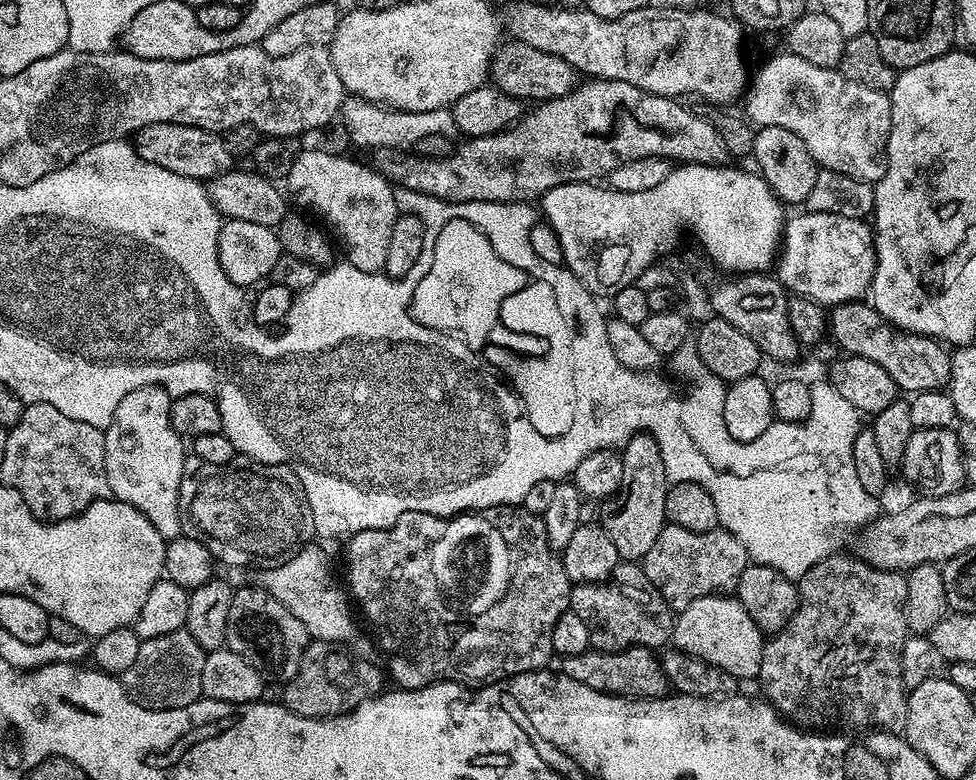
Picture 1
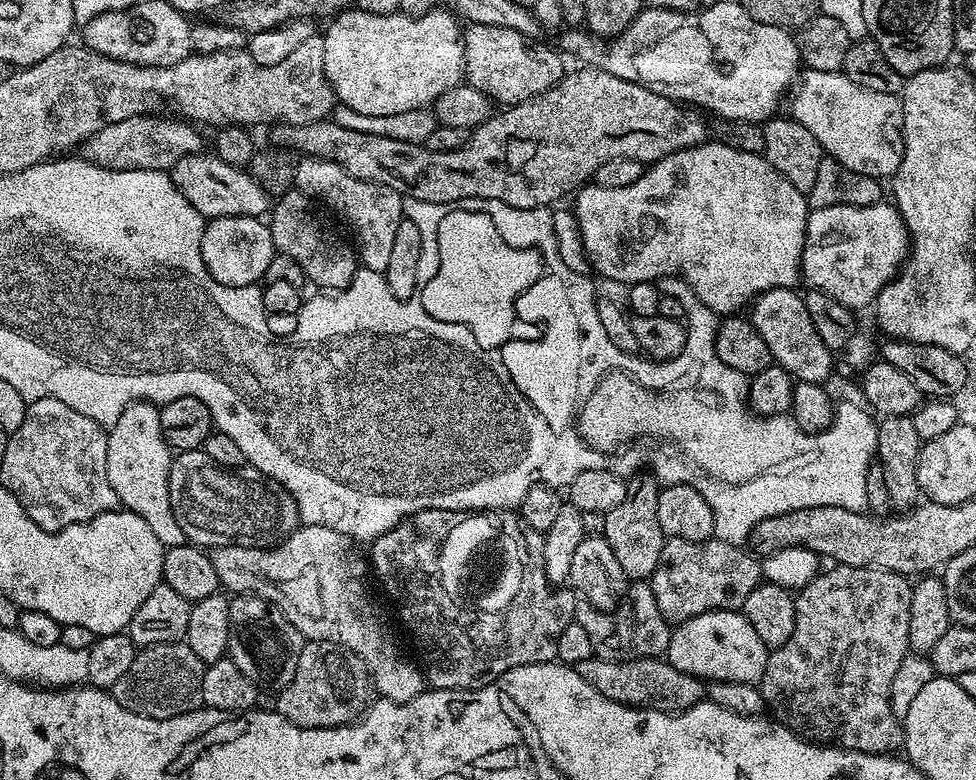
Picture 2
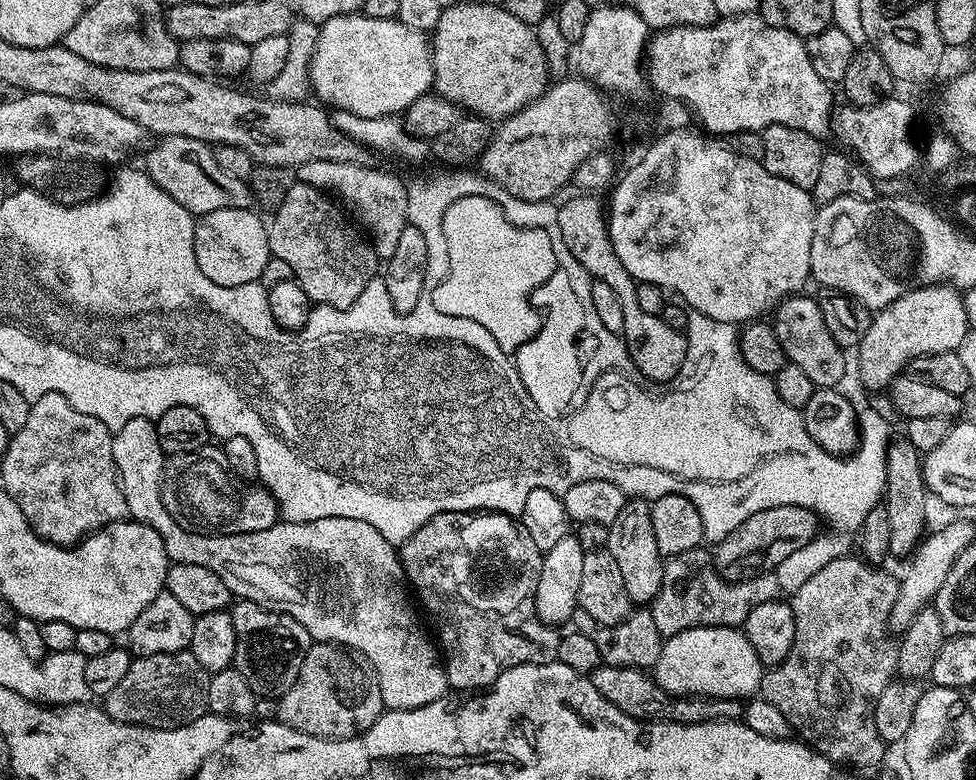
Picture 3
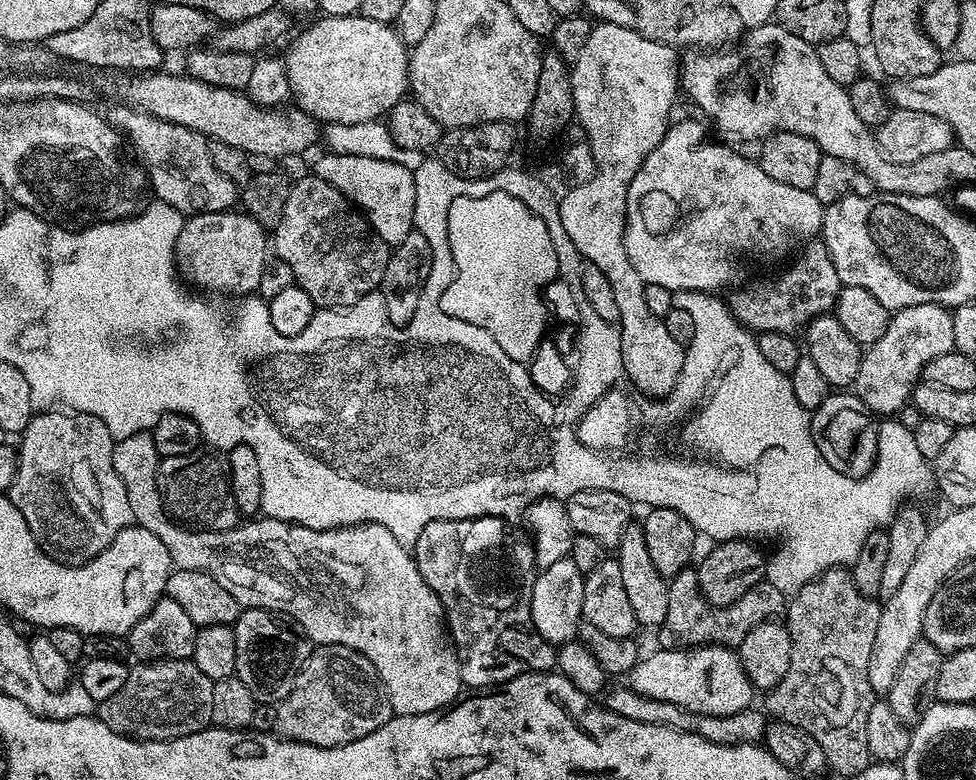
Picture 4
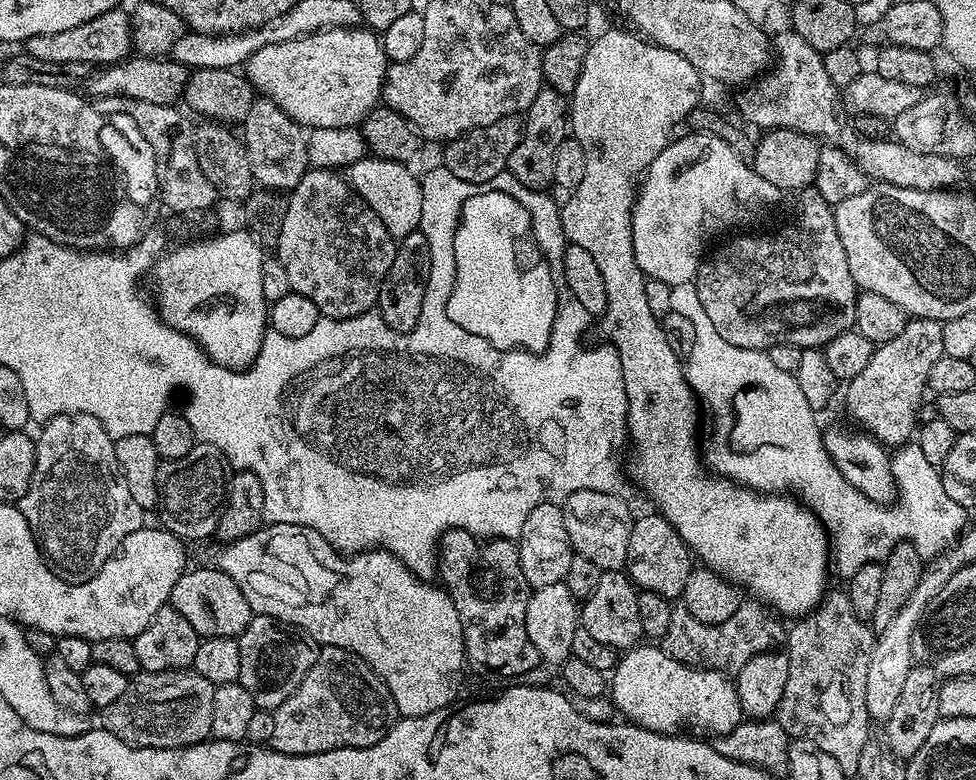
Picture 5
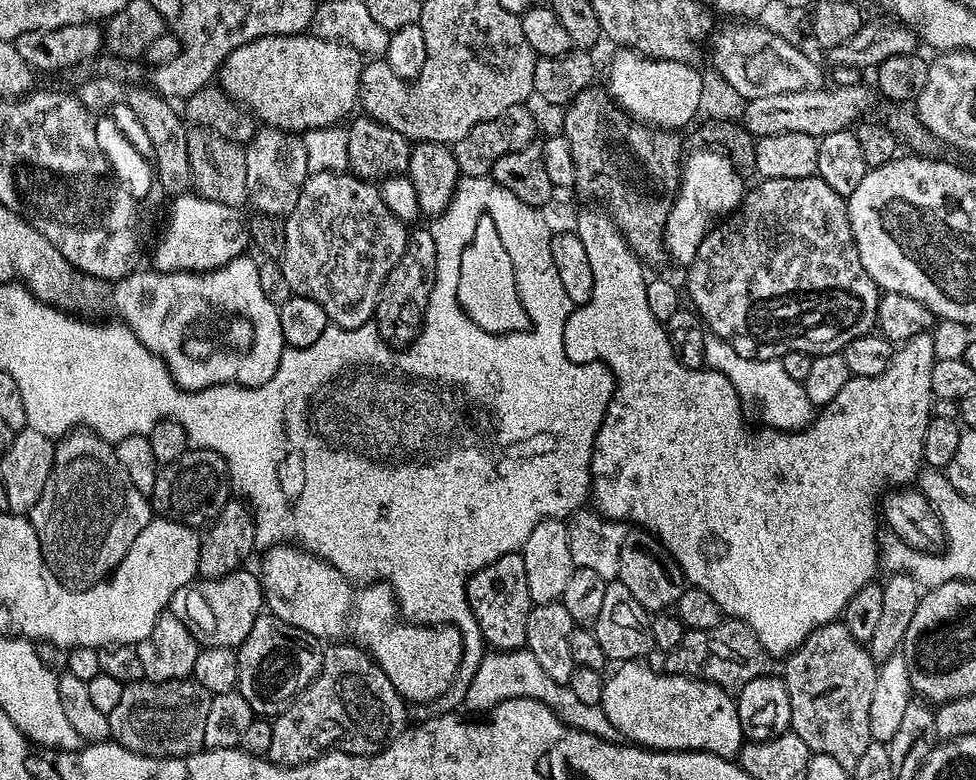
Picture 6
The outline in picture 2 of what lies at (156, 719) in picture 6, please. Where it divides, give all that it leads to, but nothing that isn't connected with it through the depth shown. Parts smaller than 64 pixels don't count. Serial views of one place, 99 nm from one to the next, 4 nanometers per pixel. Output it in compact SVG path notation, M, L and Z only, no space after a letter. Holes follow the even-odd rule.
M183 642L152 645L136 653L134 663L110 690L126 710L146 718L174 718L196 712L206 704L206 666Z

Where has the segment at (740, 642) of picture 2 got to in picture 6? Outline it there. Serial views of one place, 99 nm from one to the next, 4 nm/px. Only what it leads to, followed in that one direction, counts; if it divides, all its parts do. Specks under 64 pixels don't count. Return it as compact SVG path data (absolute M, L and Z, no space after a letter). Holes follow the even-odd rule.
M624 662L604 681L602 698L599 706L614 722L614 730L618 730L625 741L642 748L650 748L658 752L709 752L715 756L736 758L740 755L740 745L745 743L742 722L738 722L736 701L729 689L720 688L708 680L697 680L695 676L669 676L663 671L655 672L647 668L644 662Z

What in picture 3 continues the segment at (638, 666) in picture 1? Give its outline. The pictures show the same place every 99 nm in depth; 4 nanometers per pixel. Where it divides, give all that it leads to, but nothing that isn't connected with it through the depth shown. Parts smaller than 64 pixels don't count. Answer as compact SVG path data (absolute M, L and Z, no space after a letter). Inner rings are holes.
M601 663L590 673L594 690L606 698L622 714L630 714L635 720L649 722L667 722L670 724L701 724L715 720L740 720L744 714L744 704L738 700L723 700L709 696L671 696L645 669L642 668L615 668Z

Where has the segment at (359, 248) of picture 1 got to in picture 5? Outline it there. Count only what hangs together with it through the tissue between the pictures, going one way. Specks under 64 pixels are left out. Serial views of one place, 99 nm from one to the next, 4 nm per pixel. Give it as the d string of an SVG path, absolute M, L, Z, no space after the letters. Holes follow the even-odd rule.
M373 154L363 156L346 169L346 179L350 187L382 218L382 226L390 230L394 237L405 236L417 231L422 218L421 177L411 172L407 163L399 159L388 159Z

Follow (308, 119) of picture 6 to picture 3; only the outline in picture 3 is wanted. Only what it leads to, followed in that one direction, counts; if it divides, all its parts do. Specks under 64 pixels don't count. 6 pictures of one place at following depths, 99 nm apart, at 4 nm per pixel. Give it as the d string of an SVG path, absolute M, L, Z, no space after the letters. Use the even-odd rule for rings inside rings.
M363 14L330 18L320 25L318 46L308 67L308 77L315 99L329 109L358 114L362 118L403 114L432 88L432 45L425 33L402 26L398 19L370 18Z

